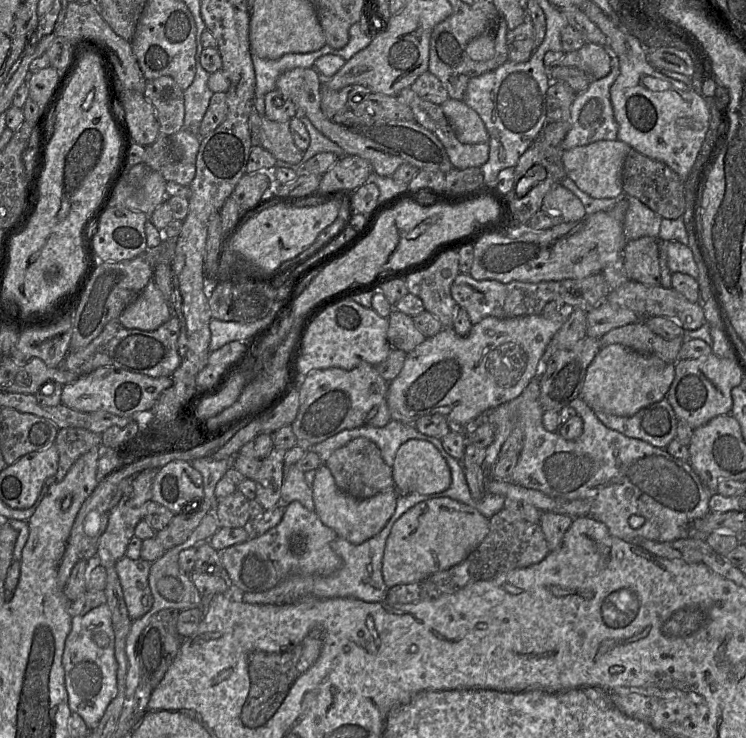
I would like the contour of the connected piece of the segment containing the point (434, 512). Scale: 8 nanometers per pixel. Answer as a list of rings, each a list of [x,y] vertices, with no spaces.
[[[447,497],[420,502],[406,511],[394,524],[386,541],[382,575],[390,589],[422,581],[463,562],[489,532],[489,520],[476,509]]]

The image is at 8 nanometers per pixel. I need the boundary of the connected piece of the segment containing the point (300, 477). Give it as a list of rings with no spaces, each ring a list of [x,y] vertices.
[[[296,465],[284,466],[284,482],[278,506],[285,507],[293,501],[300,502],[309,511],[315,511],[312,488],[306,483],[304,473]]]

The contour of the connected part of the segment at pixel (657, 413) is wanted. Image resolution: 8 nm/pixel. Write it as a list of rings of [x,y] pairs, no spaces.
[[[667,398],[642,408],[632,416],[617,416],[602,411],[594,413],[606,427],[659,448],[666,448],[676,437],[678,420]]]

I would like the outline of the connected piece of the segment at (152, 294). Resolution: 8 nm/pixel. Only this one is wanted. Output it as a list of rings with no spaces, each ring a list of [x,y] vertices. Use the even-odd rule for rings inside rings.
[[[153,278],[118,317],[122,326],[127,329],[153,331],[167,322],[174,315]]]

